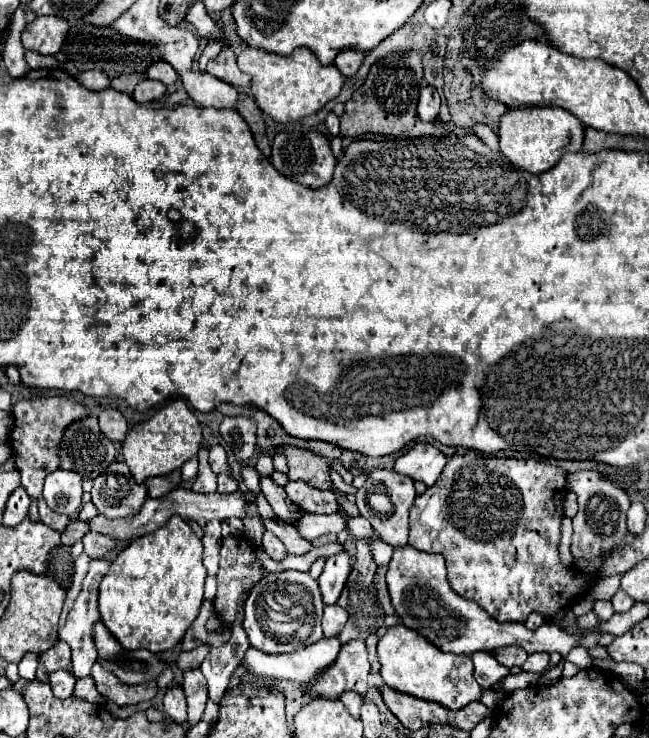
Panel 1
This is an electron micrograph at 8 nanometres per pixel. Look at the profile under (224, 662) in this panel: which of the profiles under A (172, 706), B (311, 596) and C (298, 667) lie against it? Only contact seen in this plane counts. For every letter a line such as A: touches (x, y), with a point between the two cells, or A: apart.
A: apart
B: touches (247, 636)
C: touches (244, 655)

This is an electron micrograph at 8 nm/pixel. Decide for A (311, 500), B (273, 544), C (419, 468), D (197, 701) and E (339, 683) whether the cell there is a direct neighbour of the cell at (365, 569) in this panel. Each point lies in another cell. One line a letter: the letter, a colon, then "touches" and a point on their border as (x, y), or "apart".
A: apart
B: apart
C: apart
D: apart
E: touches (351, 640)

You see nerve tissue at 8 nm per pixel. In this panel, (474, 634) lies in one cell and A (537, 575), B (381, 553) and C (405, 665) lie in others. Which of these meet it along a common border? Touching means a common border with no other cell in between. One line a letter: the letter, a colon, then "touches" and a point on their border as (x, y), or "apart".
A: touches (458, 593)
B: touches (391, 556)
C: touches (431, 642)

